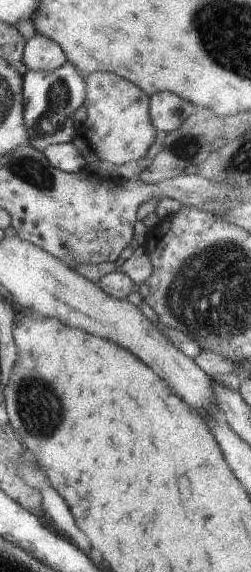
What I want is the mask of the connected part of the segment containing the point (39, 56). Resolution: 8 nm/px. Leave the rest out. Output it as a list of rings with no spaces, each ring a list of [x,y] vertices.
[[[34,36],[26,42],[23,60],[28,70],[58,69],[68,60],[62,47],[44,36]]]

